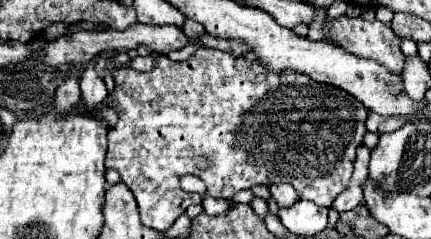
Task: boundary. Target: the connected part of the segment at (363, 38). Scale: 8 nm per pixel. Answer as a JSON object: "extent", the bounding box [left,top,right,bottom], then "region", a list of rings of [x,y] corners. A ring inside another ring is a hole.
{"extent":[327,16,405,74],"region":[[[349,16],[329,18],[327,22],[331,22],[331,34],[339,38],[339,46],[347,52],[361,58],[371,58],[387,66],[393,74],[401,74],[405,56],[399,48],[399,38],[387,24]]]}

